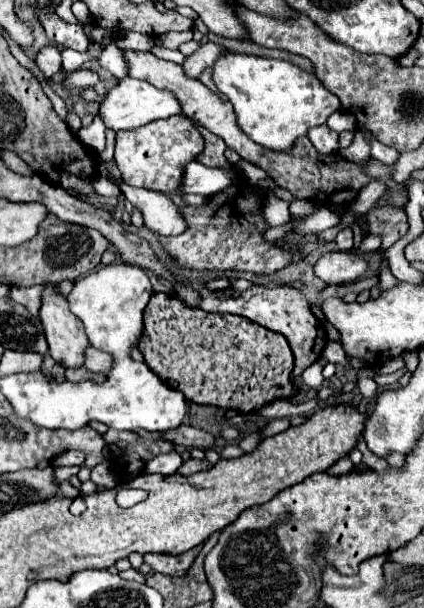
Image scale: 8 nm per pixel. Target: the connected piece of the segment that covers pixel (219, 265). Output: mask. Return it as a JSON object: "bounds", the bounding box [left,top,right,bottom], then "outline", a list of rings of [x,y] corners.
{"bounds":[158,123,292,275],"outline":[[[194,123],[204,137],[204,151],[196,157],[206,167],[220,167],[232,171],[232,185],[218,191],[218,195],[212,195],[206,199],[204,205],[184,205],[180,207],[182,217],[186,219],[188,227],[182,235],[166,237],[158,235],[164,251],[168,253],[170,261],[176,267],[194,269],[194,271],[250,271],[256,275],[272,275],[276,271],[282,271],[292,263],[292,251],[288,247],[276,245],[272,241],[264,239],[264,233],[270,229],[270,225],[264,219],[262,211],[262,193],[258,187],[250,185],[246,177],[224,157],[226,145],[220,137],[204,129],[200,123]]]}

